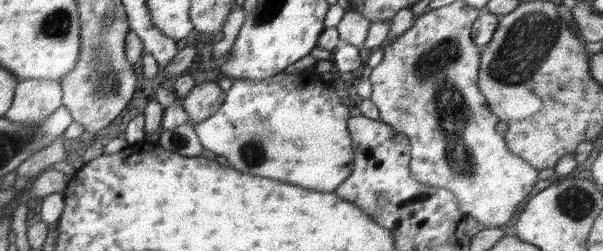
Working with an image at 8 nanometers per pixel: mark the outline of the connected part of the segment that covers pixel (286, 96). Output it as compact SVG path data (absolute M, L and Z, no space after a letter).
M284 70L262 80L236 79L231 89L225 93L227 94L225 101L214 115L193 124L184 110L183 103L178 101L174 90L164 87L158 89L155 92L155 99L164 106L161 128L170 130L185 123L192 125L204 148L224 156L236 170L252 174L252 176L274 178L274 180L290 182L305 189L330 192L351 175L353 152L347 127L350 113L348 113L347 102L338 97L338 92L334 91L332 84L316 75L308 84L306 82L294 84L294 74L286 74Z

